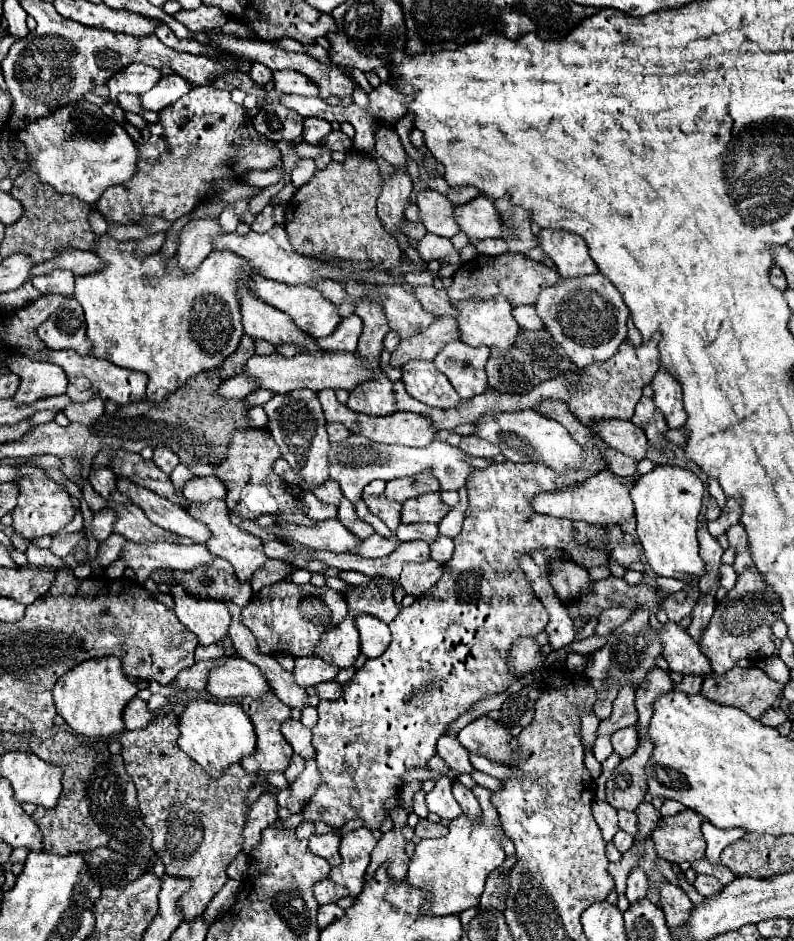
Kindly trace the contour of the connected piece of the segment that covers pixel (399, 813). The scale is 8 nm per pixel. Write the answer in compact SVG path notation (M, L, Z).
M402 807L392 809L392 819L394 819L394 829L384 833L378 841L378 845L372 851L372 861L366 871L366 881L374 877L374 871L380 865L388 865L388 875L394 881L406 879L406 869L408 869L408 857L404 853L406 839L402 835L402 827L406 825L408 813Z

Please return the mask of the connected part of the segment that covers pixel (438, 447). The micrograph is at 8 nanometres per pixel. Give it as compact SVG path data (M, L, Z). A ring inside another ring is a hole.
M356 435L356 441L350 437L344 443L330 443L328 461L330 461L330 479L334 479L344 497L352 503L358 503L362 499L364 487L374 479L392 481L396 477L408 477L416 475L424 469L432 469L434 477L440 481L442 491L454 491L460 489L472 467L464 461L466 453L462 453L458 447L452 447L444 441L432 441L430 447L402 447L402 445L380 445L374 441L368 441L364 435Z

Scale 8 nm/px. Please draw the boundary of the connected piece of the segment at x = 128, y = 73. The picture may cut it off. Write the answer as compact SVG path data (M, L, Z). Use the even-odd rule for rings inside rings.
M128 65L126 69L118 71L110 81L106 81L106 87L110 89L110 97L113 103L118 105L118 93L146 93L156 85L156 81L162 77L162 73L156 67L148 65Z

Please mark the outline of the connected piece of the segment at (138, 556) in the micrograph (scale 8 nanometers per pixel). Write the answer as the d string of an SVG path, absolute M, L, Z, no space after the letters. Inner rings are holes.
M126 541L122 547L122 561L134 569L136 583L144 585L154 569L180 569L190 571L196 567L208 567L212 553L206 545L176 545L176 543L132 543Z

